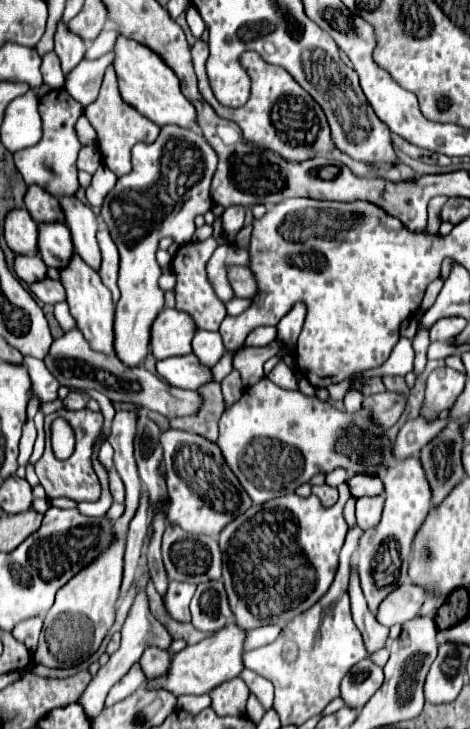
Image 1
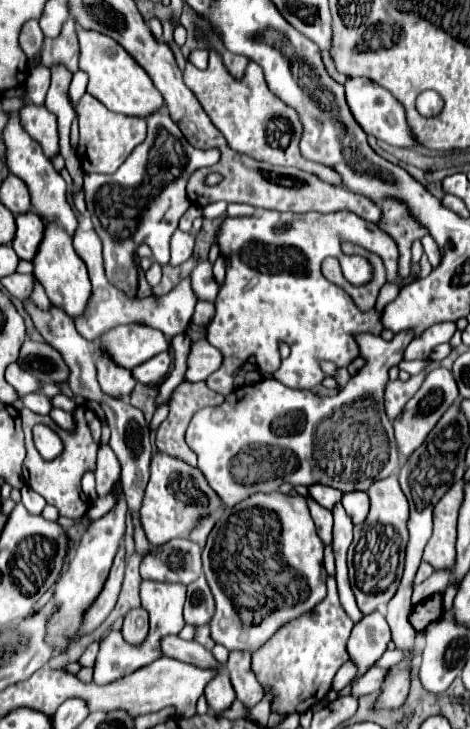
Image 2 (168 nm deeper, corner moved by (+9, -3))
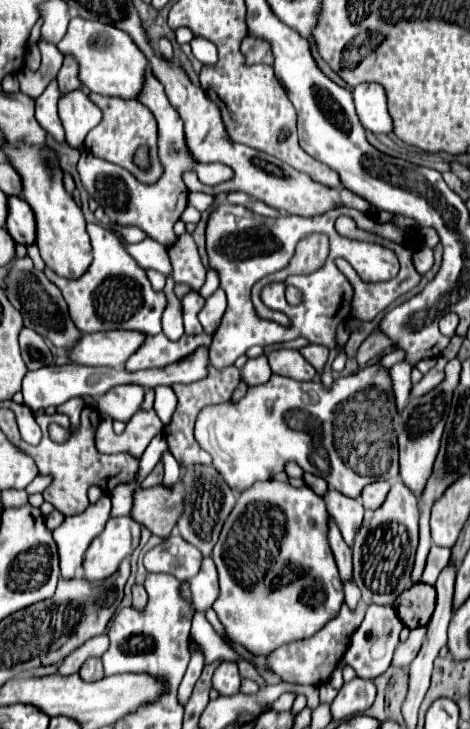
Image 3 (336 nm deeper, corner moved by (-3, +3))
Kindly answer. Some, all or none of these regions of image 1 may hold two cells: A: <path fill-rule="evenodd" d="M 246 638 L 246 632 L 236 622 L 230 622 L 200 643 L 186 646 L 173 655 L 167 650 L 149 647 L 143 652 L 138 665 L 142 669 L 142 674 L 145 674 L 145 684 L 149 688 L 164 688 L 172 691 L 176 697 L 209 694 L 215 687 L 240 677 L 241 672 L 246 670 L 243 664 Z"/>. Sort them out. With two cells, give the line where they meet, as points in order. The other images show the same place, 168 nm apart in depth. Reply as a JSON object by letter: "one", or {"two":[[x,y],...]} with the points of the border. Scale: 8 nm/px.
{"A":{"two":[[172,655],[169,672],[159,678],[146,681]]}}

